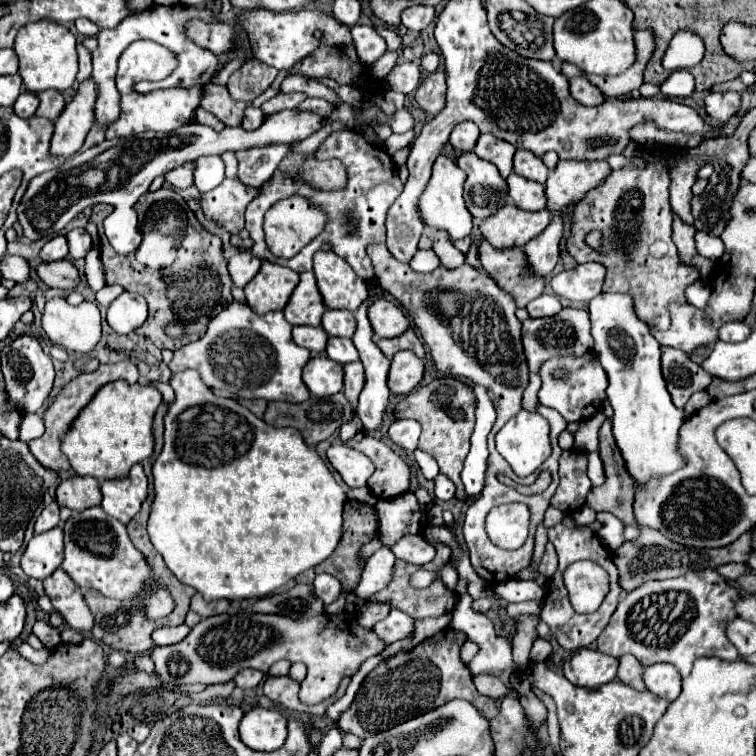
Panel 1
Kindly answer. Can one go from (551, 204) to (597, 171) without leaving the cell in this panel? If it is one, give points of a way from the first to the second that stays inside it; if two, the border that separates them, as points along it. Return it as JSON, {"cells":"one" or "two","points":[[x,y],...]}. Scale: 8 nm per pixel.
{"cells":"one","points":[[565,198]]}

